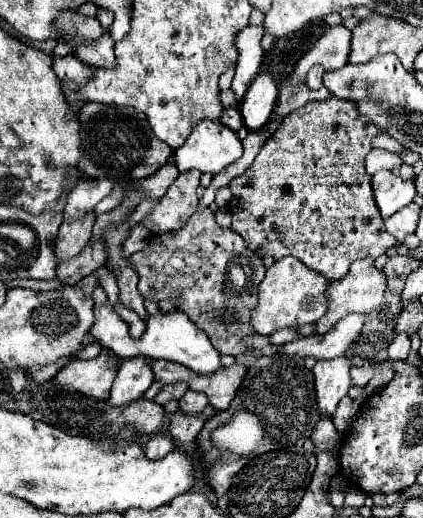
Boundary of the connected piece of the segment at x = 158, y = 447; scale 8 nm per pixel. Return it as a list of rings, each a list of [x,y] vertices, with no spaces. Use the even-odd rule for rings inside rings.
[[[155,434],[155,436],[147,438],[143,450],[145,450],[145,456],[149,456],[149,460],[165,458],[165,454],[169,454],[169,450],[173,450],[173,440],[163,434]]]

